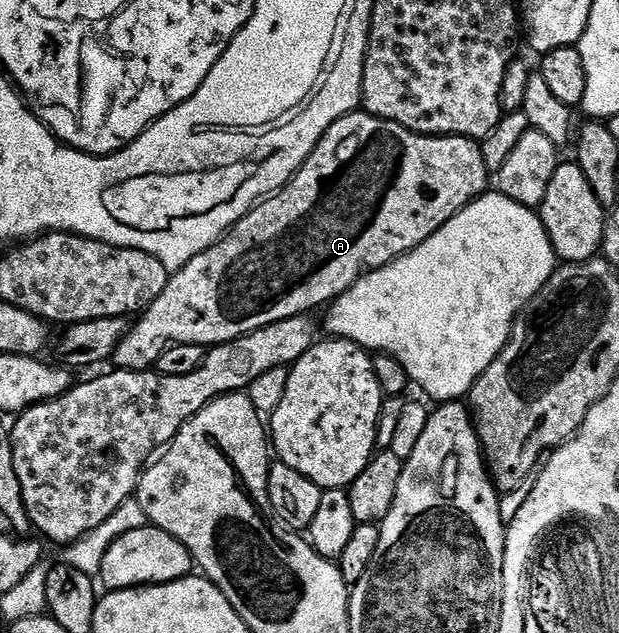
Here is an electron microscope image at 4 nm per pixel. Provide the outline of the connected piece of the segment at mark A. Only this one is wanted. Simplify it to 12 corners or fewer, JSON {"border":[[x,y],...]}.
{"border":[[363,112],[169,277],[121,370],[327,307],[485,193]]}

